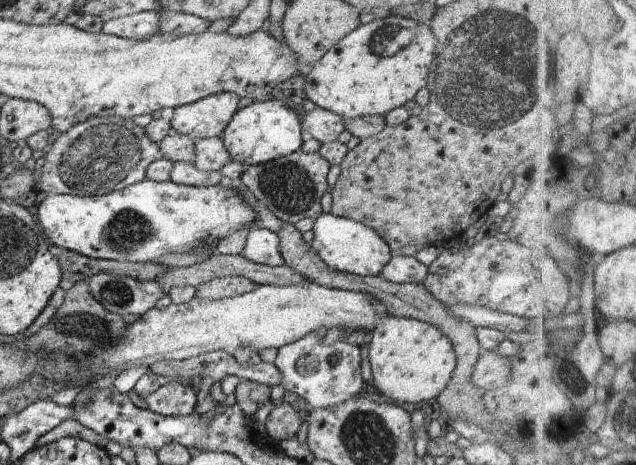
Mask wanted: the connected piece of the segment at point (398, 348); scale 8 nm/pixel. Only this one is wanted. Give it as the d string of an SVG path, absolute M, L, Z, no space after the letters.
M410 317L382 318L372 330L368 361L376 390L398 404L431 402L444 392L457 358L450 340L431 322Z

